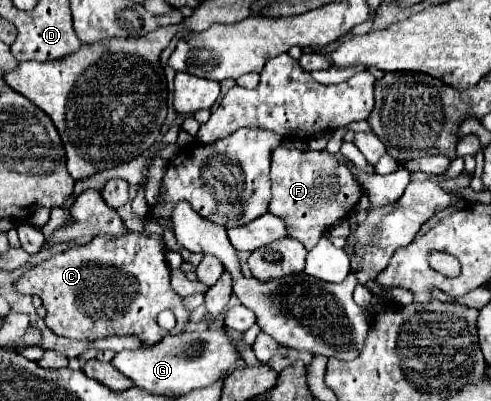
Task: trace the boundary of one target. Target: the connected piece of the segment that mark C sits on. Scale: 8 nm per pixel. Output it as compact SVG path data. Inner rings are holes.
M126 231L120 239L104 239L96 237L90 243L82 247L70 247L68 251L62 251L54 255L52 259L44 261L38 267L32 267L28 273L24 273L16 289L22 295L38 295L48 309L48 315L44 319L46 327L56 333L58 337L68 337L68 339L104 339L110 335L134 335L142 341L142 347L152 347L162 341L166 335L176 335L182 333L188 319L190 311L184 307L182 297L172 291L170 287L170 269L164 259L164 241L154 239L136 231ZM162 309L172 309L178 321L178 331L164 331L158 327L156 317Z

